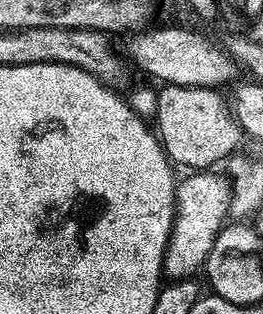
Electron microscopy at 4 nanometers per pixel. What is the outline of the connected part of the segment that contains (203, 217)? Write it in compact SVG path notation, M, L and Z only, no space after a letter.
M196 170L175 187L175 214L162 261L163 275L177 282L197 275L204 267L218 233L233 209L233 181L216 170Z

